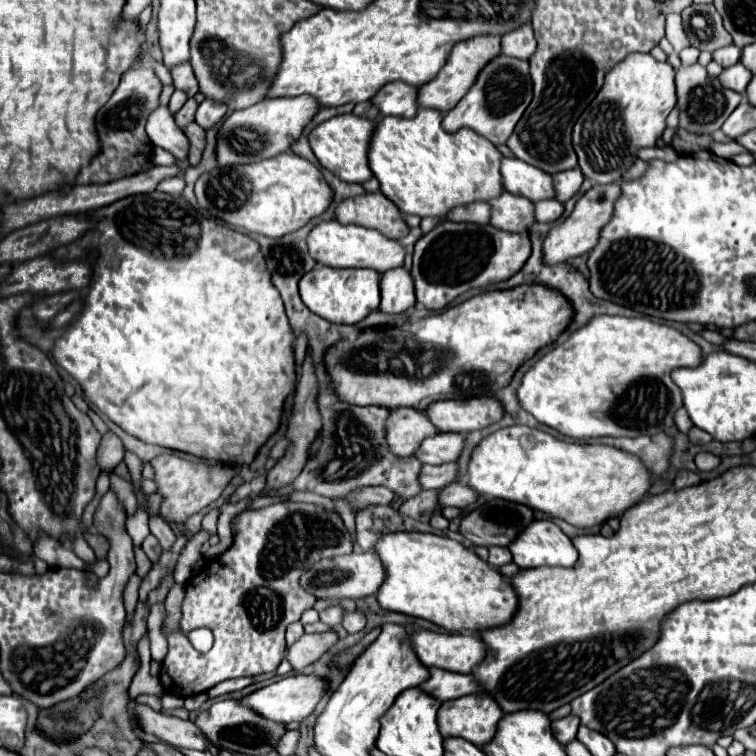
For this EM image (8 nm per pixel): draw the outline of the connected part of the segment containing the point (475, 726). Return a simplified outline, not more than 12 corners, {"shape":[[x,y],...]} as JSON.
{"shape":[[486,692],[442,702],[438,728],[482,746],[504,712]]}

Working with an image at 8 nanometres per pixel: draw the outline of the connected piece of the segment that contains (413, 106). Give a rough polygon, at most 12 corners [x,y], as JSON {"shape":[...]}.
{"shape":[[386,84],[372,104],[382,116],[412,118],[418,112],[416,88]]}

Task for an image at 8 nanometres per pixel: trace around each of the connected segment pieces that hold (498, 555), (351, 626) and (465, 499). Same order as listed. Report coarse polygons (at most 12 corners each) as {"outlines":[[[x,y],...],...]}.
{"outlines":[[[488,548],[488,564],[500,568],[512,562],[508,548]],[[346,612],[342,626],[354,634],[364,630],[362,612]],[[454,482],[440,490],[442,506],[466,508],[480,496],[466,484]]]}

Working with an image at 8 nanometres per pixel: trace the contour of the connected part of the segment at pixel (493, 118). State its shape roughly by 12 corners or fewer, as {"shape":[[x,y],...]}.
{"shape":[[496,56],[442,128],[504,144],[528,102],[528,62]]}

